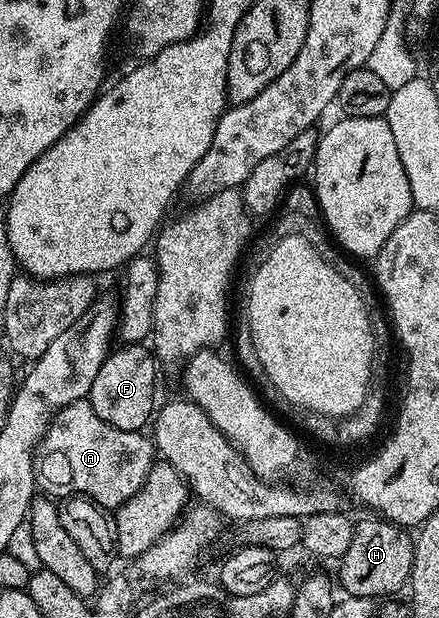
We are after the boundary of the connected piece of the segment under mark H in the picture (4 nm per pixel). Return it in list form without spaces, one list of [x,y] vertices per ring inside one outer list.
[[[374,519],[378,521],[358,521],[354,527],[352,544],[348,551],[337,562],[338,581],[342,584],[342,593],[351,597],[373,597],[375,599],[390,599],[407,588],[410,572],[412,571],[412,559],[414,558],[414,543],[411,534],[403,531],[392,521]]]

